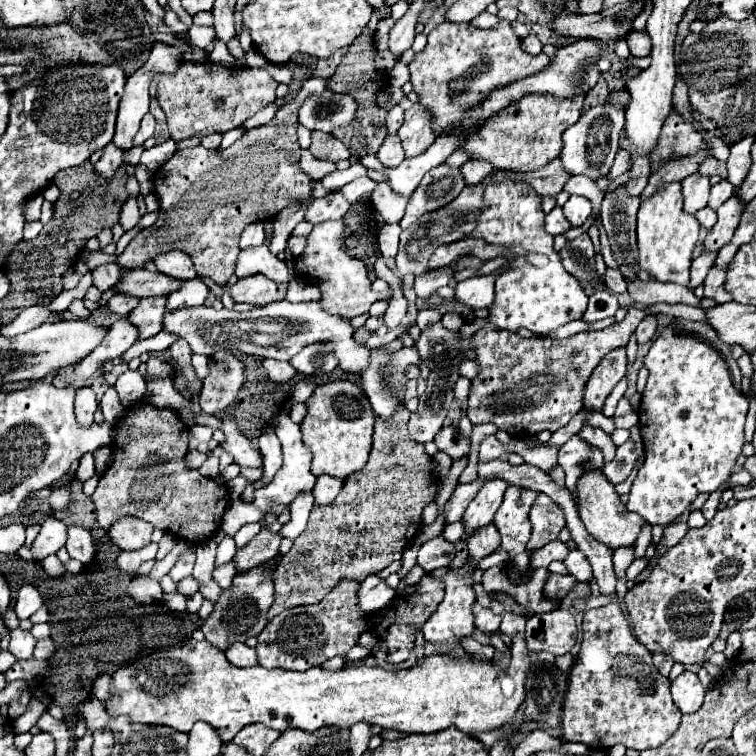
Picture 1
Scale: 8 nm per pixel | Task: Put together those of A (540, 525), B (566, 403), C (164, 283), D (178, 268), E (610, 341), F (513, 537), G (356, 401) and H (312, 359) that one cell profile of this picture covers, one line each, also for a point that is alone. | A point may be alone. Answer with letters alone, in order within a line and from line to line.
A
B E
C
D
F
G
H

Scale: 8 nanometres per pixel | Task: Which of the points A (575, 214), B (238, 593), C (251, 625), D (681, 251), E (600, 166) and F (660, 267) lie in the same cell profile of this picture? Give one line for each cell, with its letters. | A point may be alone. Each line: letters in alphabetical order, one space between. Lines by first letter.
A
B C
D F
E

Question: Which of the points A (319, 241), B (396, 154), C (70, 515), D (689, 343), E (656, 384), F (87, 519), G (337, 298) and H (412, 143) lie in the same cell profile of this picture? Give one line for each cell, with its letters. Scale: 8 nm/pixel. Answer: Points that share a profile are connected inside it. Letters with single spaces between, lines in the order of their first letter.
A G
B
C F
D E
H

